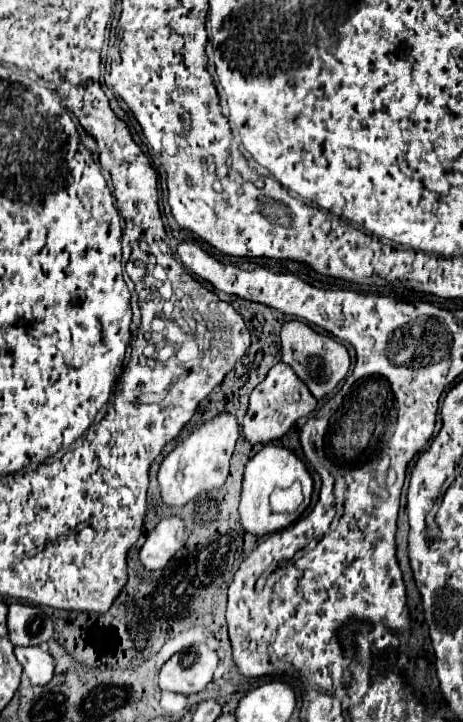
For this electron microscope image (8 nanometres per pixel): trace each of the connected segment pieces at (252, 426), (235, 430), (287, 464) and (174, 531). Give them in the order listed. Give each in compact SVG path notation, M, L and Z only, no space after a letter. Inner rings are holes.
M278 362L270 368L268 376L252 390L248 412L242 420L242 434L250 444L268 444L282 438L298 418L312 414L314 408L316 398L310 394L306 384L294 374L288 364Z
M220 414L208 422L204 422L192 436L188 436L182 444L178 444L164 460L158 470L160 496L166 508L182 508L186 502L196 498L200 492L210 492L220 488L228 476L228 462L234 452L236 440L240 438L240 424L232 414ZM180 460L184 460L184 468L180 470Z
M264 446L248 464L244 470L244 480L242 480L242 494L240 494L240 526L252 534L252 536L266 536L272 534L276 530L284 530L286 526L290 526L306 508L310 502L310 494L312 494L312 478L306 470L306 466L302 464L302 460L286 450L286 448L276 448L276 446ZM296 480L300 480L302 490L304 490L304 502L302 506L294 512L294 514L276 514L270 510L268 498L272 494L274 488L284 488L284 486L292 486Z
M178 516L162 520L146 538L140 548L140 562L148 570L162 570L170 558L184 546L186 530Z

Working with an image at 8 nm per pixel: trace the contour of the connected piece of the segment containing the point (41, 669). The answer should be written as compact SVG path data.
M18 646L18 648L14 648L14 652L16 652L18 662L24 668L24 674L28 676L28 680L34 686L44 686L50 682L50 678L54 674L54 658L48 652L44 652L38 646L32 646L32 648Z

